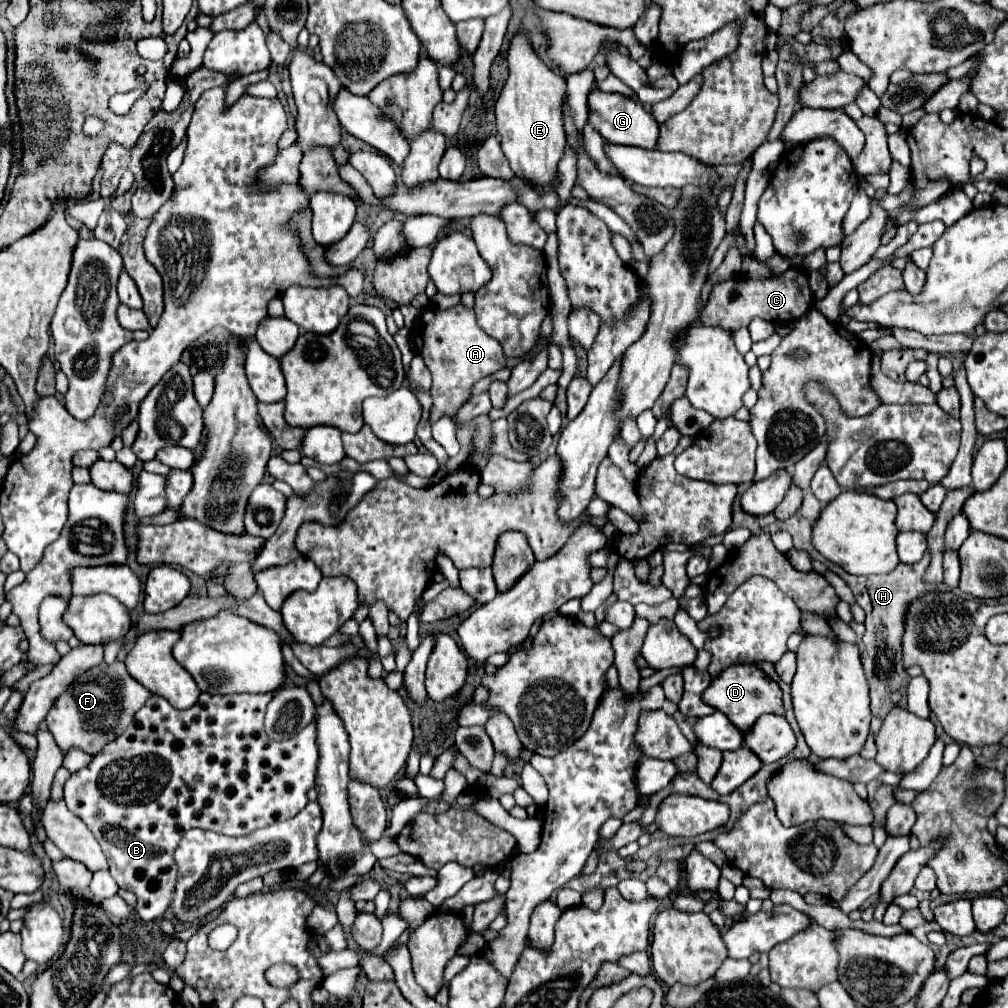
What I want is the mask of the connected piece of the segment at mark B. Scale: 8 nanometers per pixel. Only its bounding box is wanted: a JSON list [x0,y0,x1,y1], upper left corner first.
[64,694,318,920]

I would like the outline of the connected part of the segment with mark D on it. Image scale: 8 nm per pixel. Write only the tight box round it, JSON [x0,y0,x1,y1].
[702,664,784,732]

